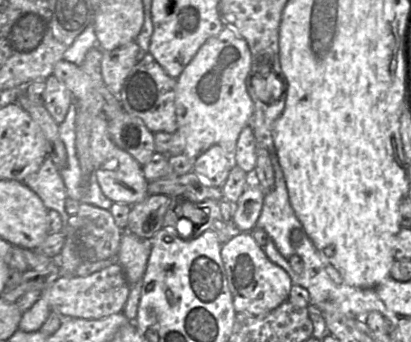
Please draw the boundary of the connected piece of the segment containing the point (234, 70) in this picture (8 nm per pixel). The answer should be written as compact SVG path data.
M224 26L221 32L209 38L198 50L191 62L176 79L175 113L178 131L185 139L184 154L192 161L213 145L220 145L232 155L243 128L250 124L254 103L248 92L248 77L251 72L251 52L244 38L234 29Z

